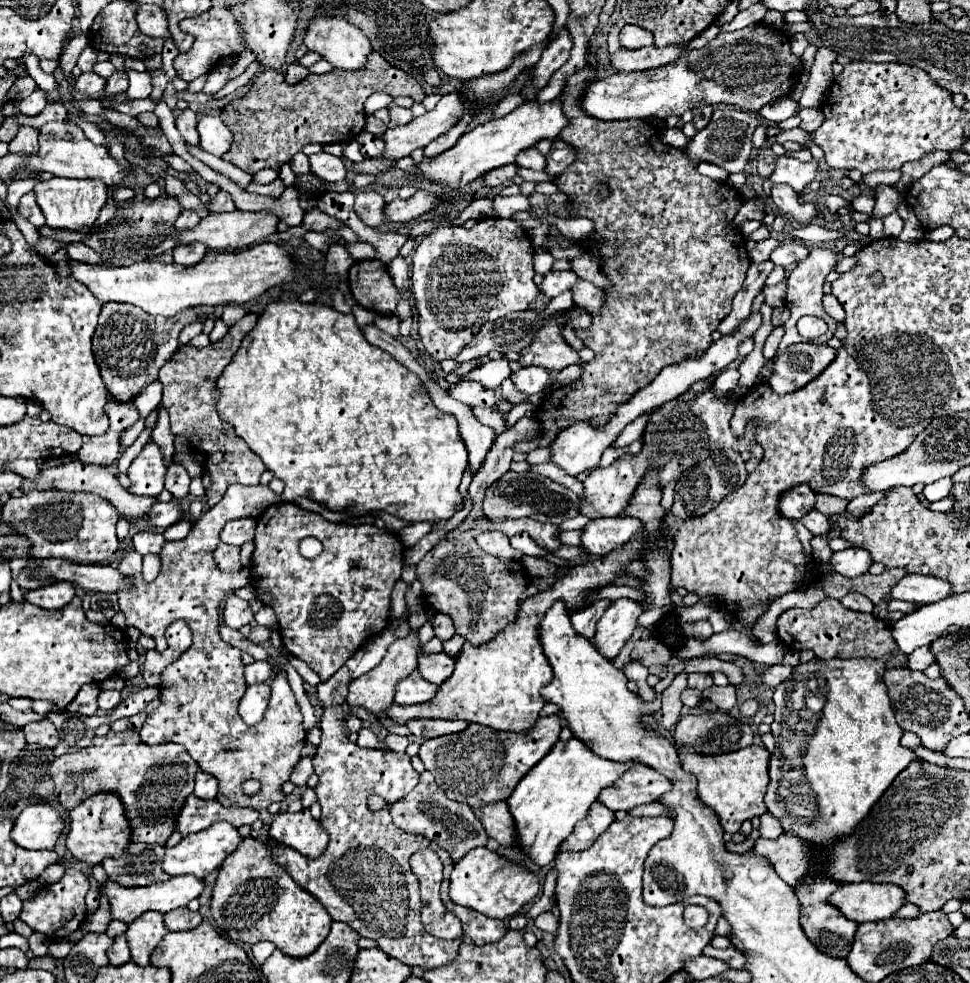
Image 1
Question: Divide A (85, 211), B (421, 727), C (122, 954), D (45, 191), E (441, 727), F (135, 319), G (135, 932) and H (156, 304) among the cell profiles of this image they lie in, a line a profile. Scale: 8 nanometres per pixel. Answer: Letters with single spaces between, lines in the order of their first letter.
A D
B E
C
F
G
H

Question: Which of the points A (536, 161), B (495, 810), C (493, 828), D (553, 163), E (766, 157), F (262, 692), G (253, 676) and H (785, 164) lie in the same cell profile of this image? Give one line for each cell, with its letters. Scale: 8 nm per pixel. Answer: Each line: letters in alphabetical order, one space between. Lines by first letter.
A
B C
D
E
F
G
H

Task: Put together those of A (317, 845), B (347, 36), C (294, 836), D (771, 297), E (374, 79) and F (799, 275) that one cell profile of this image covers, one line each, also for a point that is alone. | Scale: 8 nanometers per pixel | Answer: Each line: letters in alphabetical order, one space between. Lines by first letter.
A C
B
D
E
F

